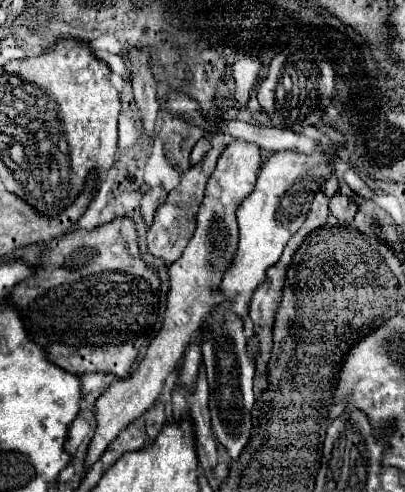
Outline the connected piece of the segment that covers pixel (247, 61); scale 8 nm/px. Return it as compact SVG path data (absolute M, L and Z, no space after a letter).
M245 55L243 59L239 59L233 65L233 79L235 79L235 101L237 107L245 107L251 89L255 87L255 83L259 81L259 73L261 73L263 63L257 57Z

